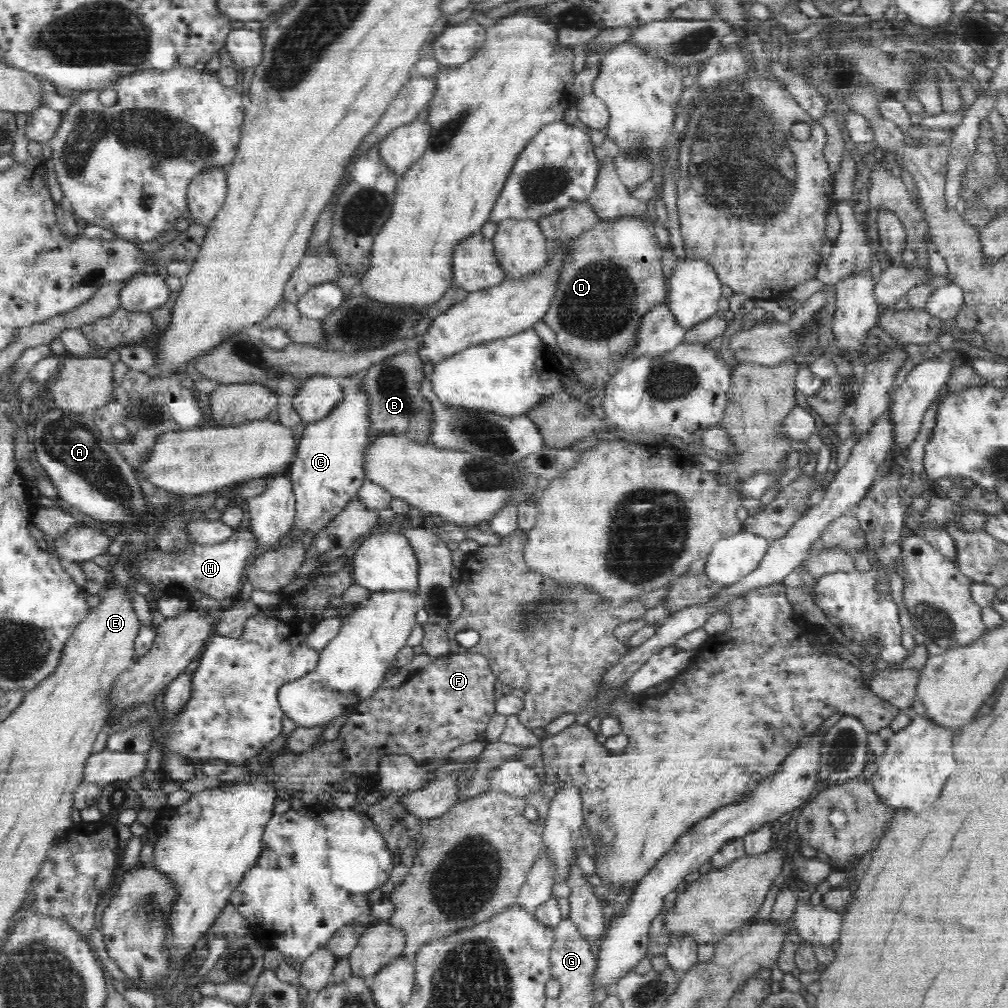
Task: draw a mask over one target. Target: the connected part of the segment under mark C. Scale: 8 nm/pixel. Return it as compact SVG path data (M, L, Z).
M360 374L349 376L343 391L344 401L332 413L318 422L303 425L300 442L286 472L293 482L296 499L295 526L283 543L303 540L303 531L307 529L316 536L342 512L365 481L364 450L370 438L368 400L360 385Z

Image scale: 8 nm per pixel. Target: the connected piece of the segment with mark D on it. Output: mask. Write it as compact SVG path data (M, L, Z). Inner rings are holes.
M643 214L614 221L600 219L589 231L572 239L571 244L572 251L564 260L563 270L560 270L556 294L542 321L556 333L556 346L574 361L572 371L578 380L595 390L604 388L612 373L629 360L642 315L667 302L668 280L662 273L663 250L655 237L654 225Z

